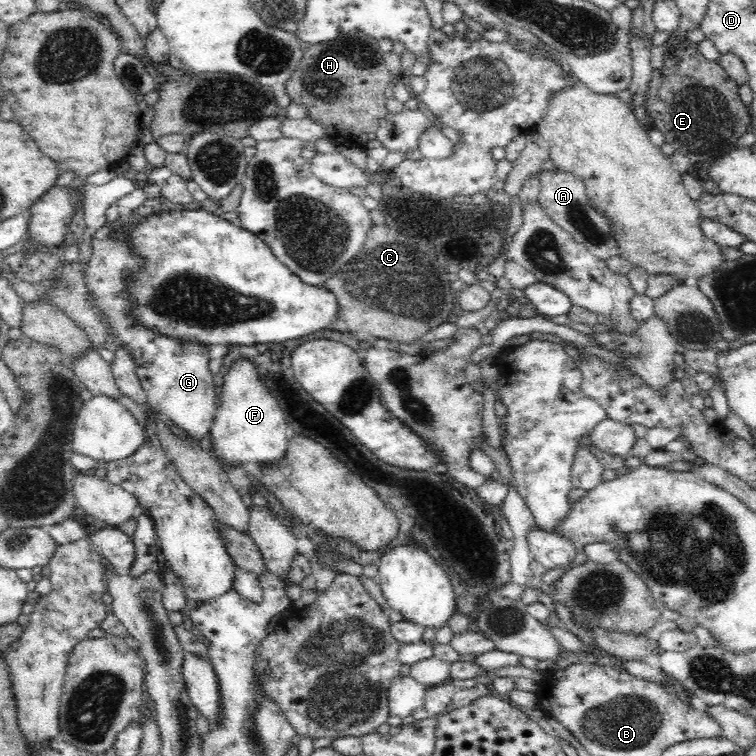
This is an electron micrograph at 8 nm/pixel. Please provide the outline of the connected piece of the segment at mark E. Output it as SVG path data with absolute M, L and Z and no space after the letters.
M687 37L679 42L673 55L664 56L661 68L652 71L647 92L646 109L654 121L654 128L664 135L666 143L670 143L676 151L684 154L692 166L724 157L726 152L734 149L745 132L751 128L753 120L751 108L746 108L739 96L738 84L727 75L719 62L708 60L699 51L699 44L690 41Z

